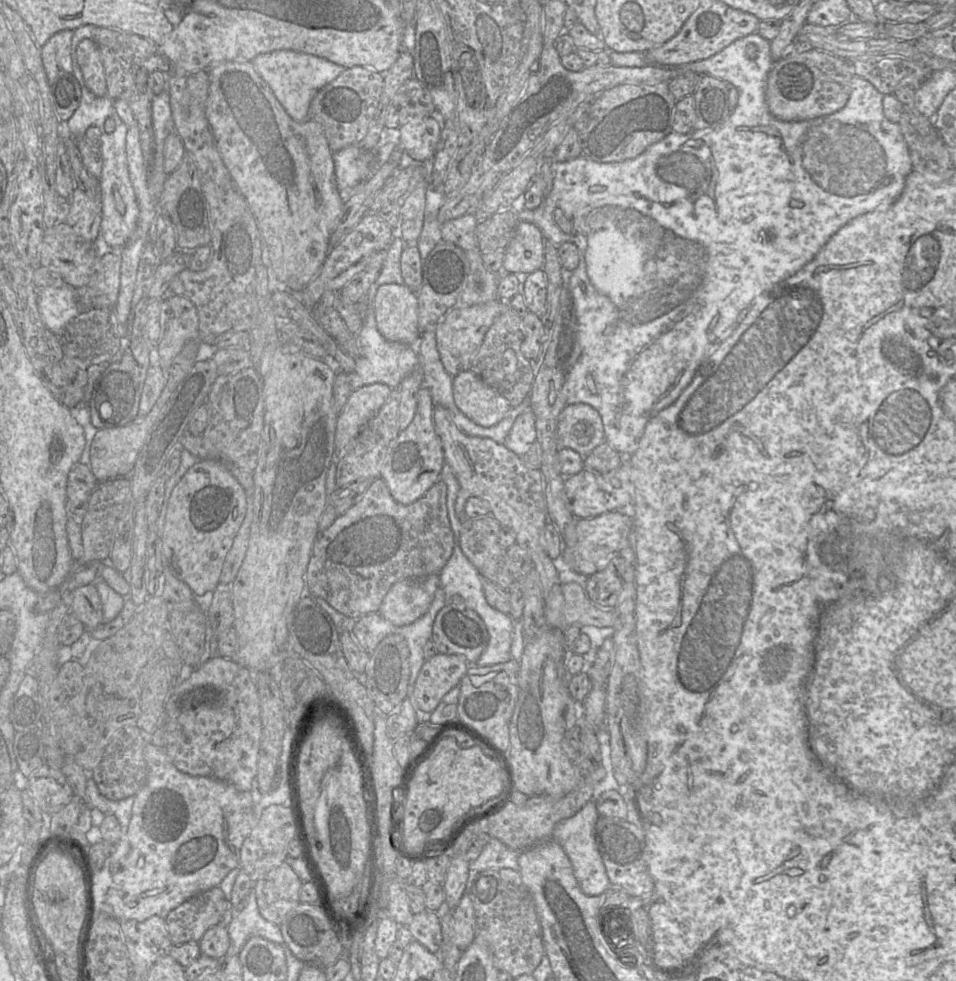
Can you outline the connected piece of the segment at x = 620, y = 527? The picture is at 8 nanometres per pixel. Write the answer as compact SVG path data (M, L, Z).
M612 511L593 518L578 519L576 544L566 546L561 557L572 571L582 575L594 574L626 546L626 540L632 533L632 528L632 518L622 511Z

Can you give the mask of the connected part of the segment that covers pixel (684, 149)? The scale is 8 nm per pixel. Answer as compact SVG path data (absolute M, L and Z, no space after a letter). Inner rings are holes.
M755 32L733 41L707 59L683 65L683 72L713 76L738 89L737 106L723 125L693 130L687 134L673 130L637 157L621 162L600 163L583 154L570 161L554 160L554 182L544 202L534 210L519 206L516 212L519 221L535 224L543 233L545 240L556 246L573 243L581 253L578 267L572 273L568 273L567 287L573 299L581 331L582 353L568 374L563 395L567 405L584 403L598 411L603 422L605 442L623 456L630 456L636 451L648 422L676 401L691 382L699 365L727 338L755 298L801 270L848 222L863 214L892 205L900 197L906 178L913 170L909 148L899 124L890 122L884 116L884 95L869 81L859 76L855 75L852 78L850 97L846 105L837 112L800 121L782 121L775 118L768 109L765 96L768 76L774 65L770 51L771 42ZM751 44L758 48L755 59L747 55L747 46Z

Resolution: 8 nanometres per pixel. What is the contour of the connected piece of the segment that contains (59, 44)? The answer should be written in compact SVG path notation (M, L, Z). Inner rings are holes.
M72 30L59 31L41 48L42 61L50 85L60 71L73 73L71 56L73 35Z

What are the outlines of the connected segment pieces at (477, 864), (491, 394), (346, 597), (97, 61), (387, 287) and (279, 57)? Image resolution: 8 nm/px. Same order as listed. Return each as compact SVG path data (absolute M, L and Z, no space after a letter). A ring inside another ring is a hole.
M492 838L484 846L480 856L469 864L465 894L470 894L473 881L477 874L491 869L512 869L519 871L519 851L510 849L497 838Z
M471 371L453 377L453 398L461 412L483 427L496 425L512 409L503 395Z
M377 478L358 502L344 514L338 515L329 528L318 533L305 573L306 593L314 598L322 598L351 619L359 619L368 613L377 612L385 595L396 582L438 575L450 559L455 544L445 483L436 482L420 499L404 505L392 497L385 481Z
M83 39L77 46L77 62L85 83L96 96L107 95L105 71L98 45L91 39Z
M383 284L376 291L373 310L377 329L386 340L404 343L417 350L419 326L418 301L415 292L407 285Z
M292 50L260 54L251 61L251 64L287 114L299 123L305 121L308 116L310 104L318 91L335 80L346 69L326 59Z

